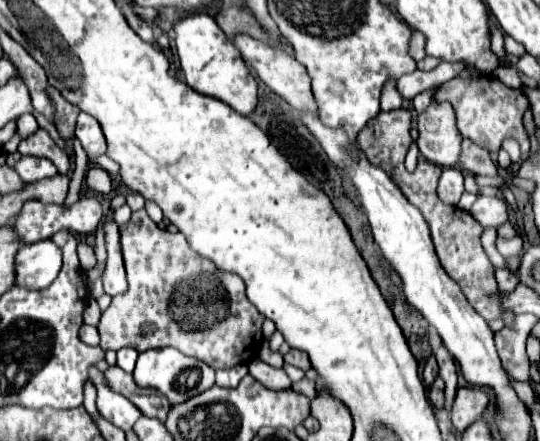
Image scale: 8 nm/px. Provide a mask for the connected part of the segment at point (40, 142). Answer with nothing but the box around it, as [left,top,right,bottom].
[18,128,70,174]

